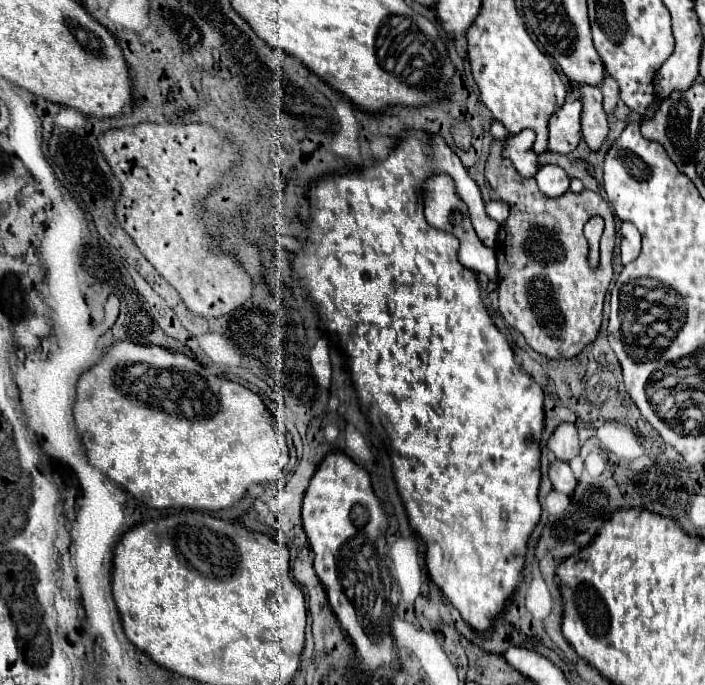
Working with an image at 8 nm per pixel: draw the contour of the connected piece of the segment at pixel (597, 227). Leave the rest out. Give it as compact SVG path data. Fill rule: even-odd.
M593 217L584 225L583 232L590 245L588 262L593 269L598 267L599 241L604 229L604 221L601 217Z

